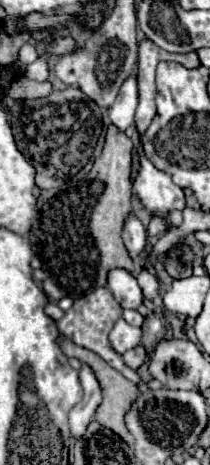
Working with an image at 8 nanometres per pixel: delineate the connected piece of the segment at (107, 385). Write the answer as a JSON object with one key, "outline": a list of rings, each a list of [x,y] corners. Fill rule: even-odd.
{"outline":[[[64,340],[62,350],[64,350],[66,356],[72,356],[72,358],[78,358],[78,360],[86,362],[86,364],[94,370],[94,374],[96,374],[96,378],[98,378],[98,382],[100,382],[100,388],[102,388],[102,404],[98,406],[94,418],[96,418],[102,426],[106,426],[106,428],[110,428],[112,432],[116,432],[130,448],[134,448],[134,438],[132,438],[132,434],[130,434],[128,428],[126,428],[124,416],[126,416],[126,412],[132,408],[132,402],[136,402],[136,398],[138,398],[138,394],[140,394],[140,392],[138,392],[138,386],[136,386],[134,382],[128,382],[128,378],[124,378],[120,372],[116,372],[112,366],[108,366],[98,354],[92,354],[90,350],[84,350],[82,346],[76,346],[72,340]]]}

